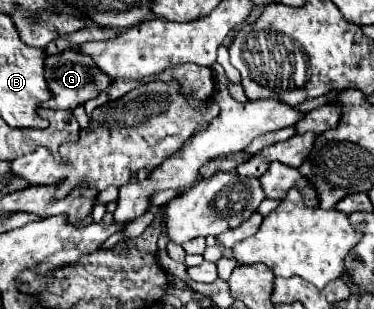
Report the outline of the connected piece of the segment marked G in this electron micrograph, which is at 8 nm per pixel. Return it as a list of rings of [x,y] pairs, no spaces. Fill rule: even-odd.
[[[72,49],[70,53],[60,53],[60,55],[52,55],[46,59],[46,83],[50,85],[50,93],[52,97],[48,101],[42,101],[42,107],[48,109],[74,109],[76,105],[84,103],[86,99],[96,97],[100,91],[108,89],[110,85],[110,77],[106,77],[104,73],[100,73],[100,69],[96,69],[96,65],[90,61],[90,57],[80,55],[74,51],[72,57]]]

